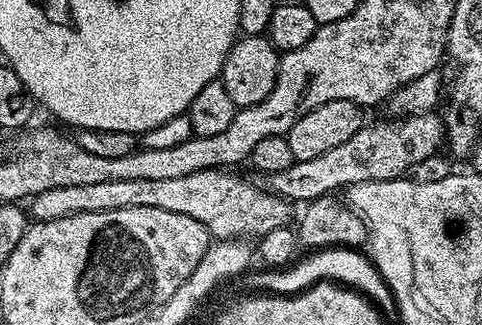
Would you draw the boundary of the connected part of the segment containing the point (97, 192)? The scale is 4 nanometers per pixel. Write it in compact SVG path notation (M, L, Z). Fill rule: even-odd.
M218 169L159 181L99 181L96 185L63 185L33 196L31 215L34 220L46 223L75 213L103 213L107 209L167 209L167 213L183 213L183 217L199 221L214 240L249 241L271 233L271 229L290 226L290 200L281 198L262 184L261 188L243 176L233 174L237 173Z

